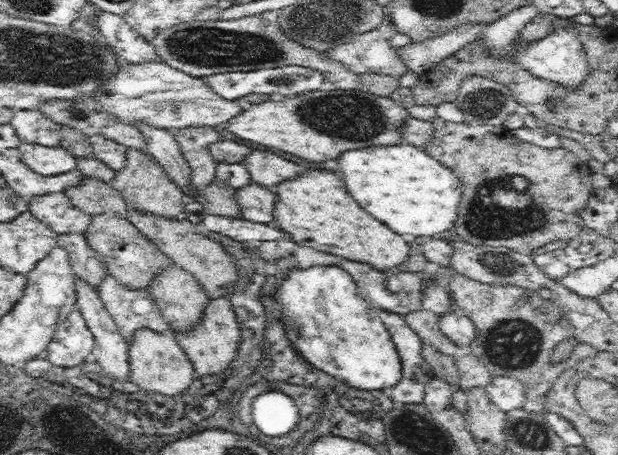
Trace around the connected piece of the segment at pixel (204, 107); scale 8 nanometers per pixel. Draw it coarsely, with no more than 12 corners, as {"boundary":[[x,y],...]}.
{"boundary":[[162,63],[124,66],[98,102],[120,121],[213,128],[241,110]]}

